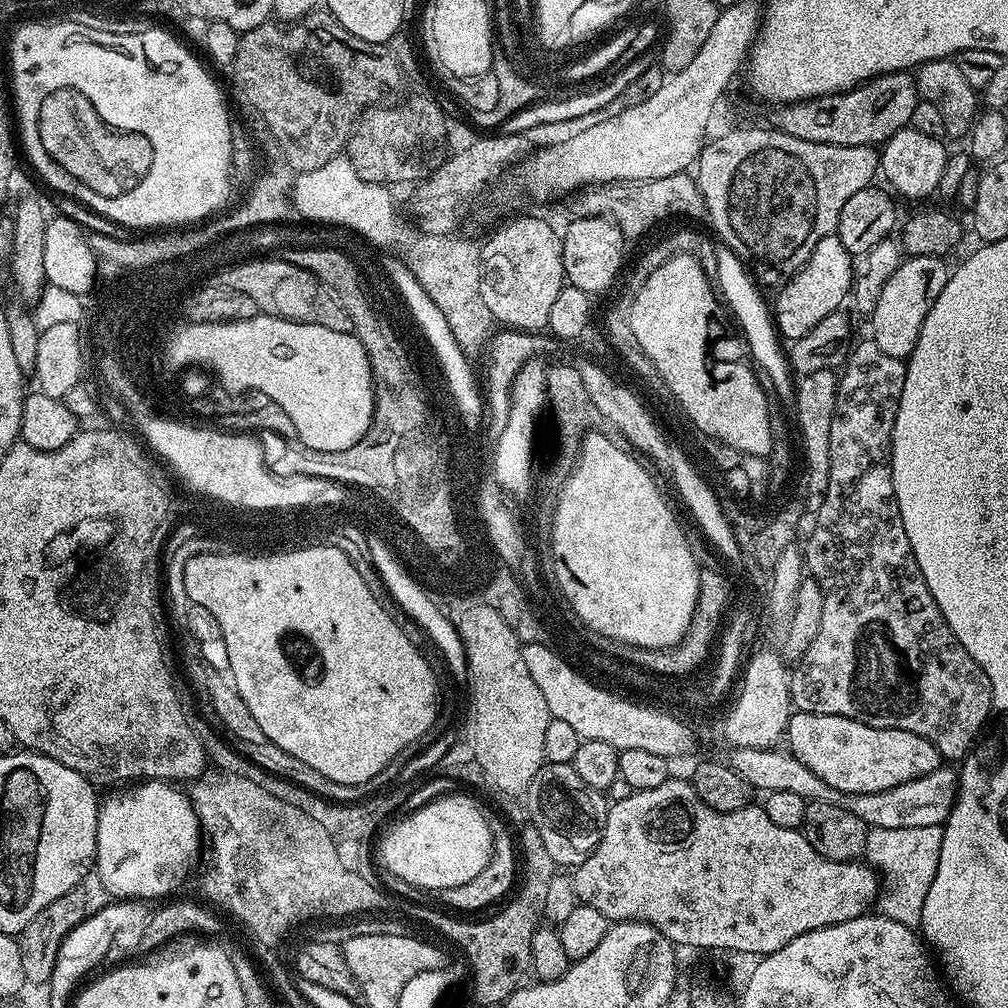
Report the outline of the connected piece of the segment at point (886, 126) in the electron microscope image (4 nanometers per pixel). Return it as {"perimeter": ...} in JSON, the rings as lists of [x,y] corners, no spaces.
{"perimeter":[[[911,71],[888,72],[859,84],[857,88],[848,88],[845,92],[777,107],[771,123],[779,131],[806,142],[834,146],[880,146],[895,132],[911,125],[917,99],[916,77]]]}

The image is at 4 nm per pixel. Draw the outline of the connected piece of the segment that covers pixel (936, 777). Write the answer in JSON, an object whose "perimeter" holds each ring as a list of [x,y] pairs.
{"perimeter":[[[733,747],[729,752],[728,763],[736,773],[747,779],[747,784],[755,791],[773,792],[774,790],[793,791],[806,802],[816,800],[829,802],[830,805],[842,806],[842,810],[850,810],[854,818],[862,818],[869,829],[897,830],[913,829],[922,826],[941,826],[952,808],[957,792],[958,772],[955,767],[941,766],[930,770],[930,774],[922,774],[922,778],[914,778],[910,782],[902,782],[898,786],[890,786],[890,790],[882,790],[874,794],[846,794],[826,785],[822,778],[814,774],[791,751],[779,748]]]}

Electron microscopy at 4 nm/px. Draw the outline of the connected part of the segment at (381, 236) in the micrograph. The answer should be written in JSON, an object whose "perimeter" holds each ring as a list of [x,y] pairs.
{"perimeter":[[[337,158],[319,166],[318,170],[304,173],[296,179],[294,185],[300,208],[315,216],[318,222],[336,224],[341,229],[350,224],[375,237],[376,241],[386,242],[388,236],[395,234],[400,216],[396,204],[387,187],[382,184],[371,184],[358,176],[352,163],[346,158]]]}

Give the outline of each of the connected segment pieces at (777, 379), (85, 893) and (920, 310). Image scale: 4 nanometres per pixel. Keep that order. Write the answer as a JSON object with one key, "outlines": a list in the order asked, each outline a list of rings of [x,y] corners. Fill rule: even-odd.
{"outlines":[[[[724,245],[714,246],[714,280],[729,310],[734,314],[740,329],[742,338],[745,342],[747,351],[753,360],[753,363],[765,370],[769,374],[770,380],[777,391],[781,403],[788,404],[795,399],[794,378],[791,367],[787,360],[779,333],[775,328],[775,321],[771,312],[760,294],[759,285],[753,278],[745,263],[738,259],[737,256]],[[782,345],[782,348],[780,346]]],[[[90,874],[82,882],[78,882],[78,886],[66,890],[66,894],[62,894],[62,898],[54,898],[54,902],[50,902],[50,906],[38,910],[38,914],[34,914],[32,919],[35,931],[56,933],[53,934],[52,940],[48,936],[40,936],[37,940],[26,940],[26,938],[20,940],[22,974],[25,981],[29,985],[47,985],[48,979],[54,974],[54,962],[58,962],[58,950],[62,946],[64,936],[70,934],[70,930],[74,930],[74,926],[78,926],[86,918],[98,914],[98,910],[102,910],[109,903],[110,897],[106,886],[102,886],[99,876]]],[[[908,256],[901,259],[898,270],[894,270],[890,278],[886,278],[886,286],[882,286],[882,294],[878,294],[878,302],[870,317],[872,323],[870,339],[885,354],[899,360],[911,356],[922,334],[926,314],[930,314],[938,294],[942,294],[948,281],[950,268],[944,263],[945,261],[938,256]]]]}

